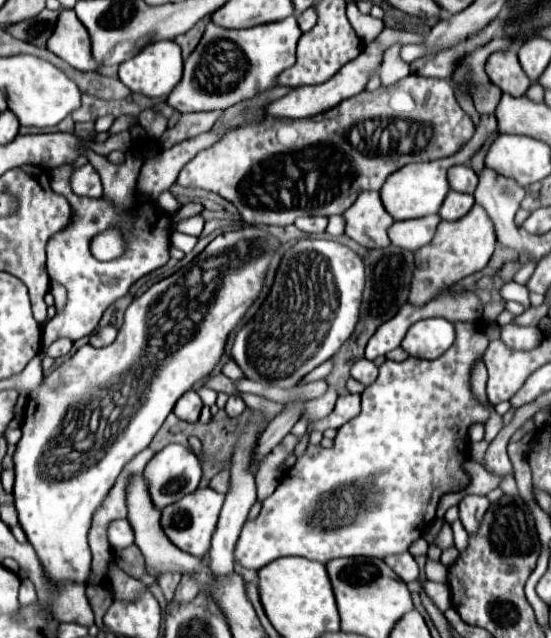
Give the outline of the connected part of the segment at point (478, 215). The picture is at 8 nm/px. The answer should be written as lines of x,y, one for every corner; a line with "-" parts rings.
474,204
472,210
454,222
440,222
436,230
436,238
428,246
422,246
416,252
416,274
412,280
410,290
410,304
424,306
432,298
436,298
442,290
448,290
456,280
462,280
474,272
480,272
496,246
496,232
492,228
492,220
488,220
488,214
482,206

